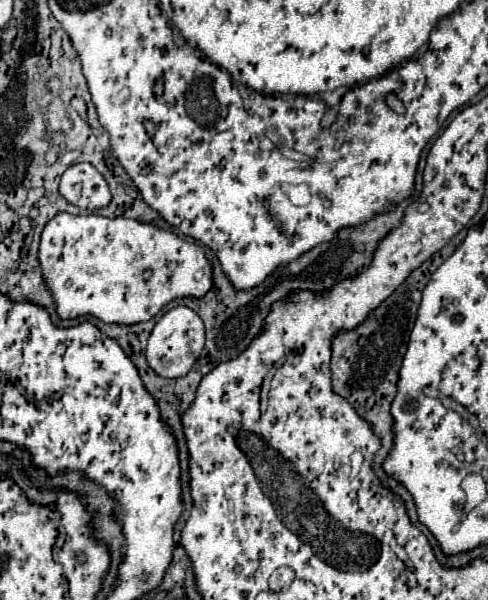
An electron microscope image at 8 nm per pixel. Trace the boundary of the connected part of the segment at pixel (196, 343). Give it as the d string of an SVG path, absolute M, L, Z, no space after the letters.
M175 307L167 311L149 337L145 348L145 356L149 367L161 377L183 377L187 375L187 359L197 359L205 344L205 327L201 317L189 307Z

